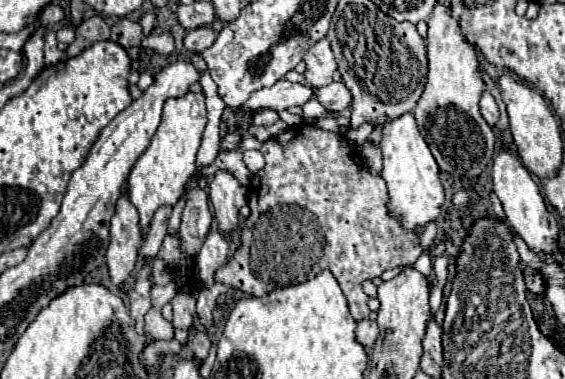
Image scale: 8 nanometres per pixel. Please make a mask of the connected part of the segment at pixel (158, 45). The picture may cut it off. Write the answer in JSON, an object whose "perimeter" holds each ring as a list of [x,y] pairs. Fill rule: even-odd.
{"perimeter":[[[168,33],[148,35],[148,37],[142,41],[142,47],[154,49],[154,51],[160,53],[160,55],[170,55],[170,53],[174,53],[174,39],[172,39]]]}

